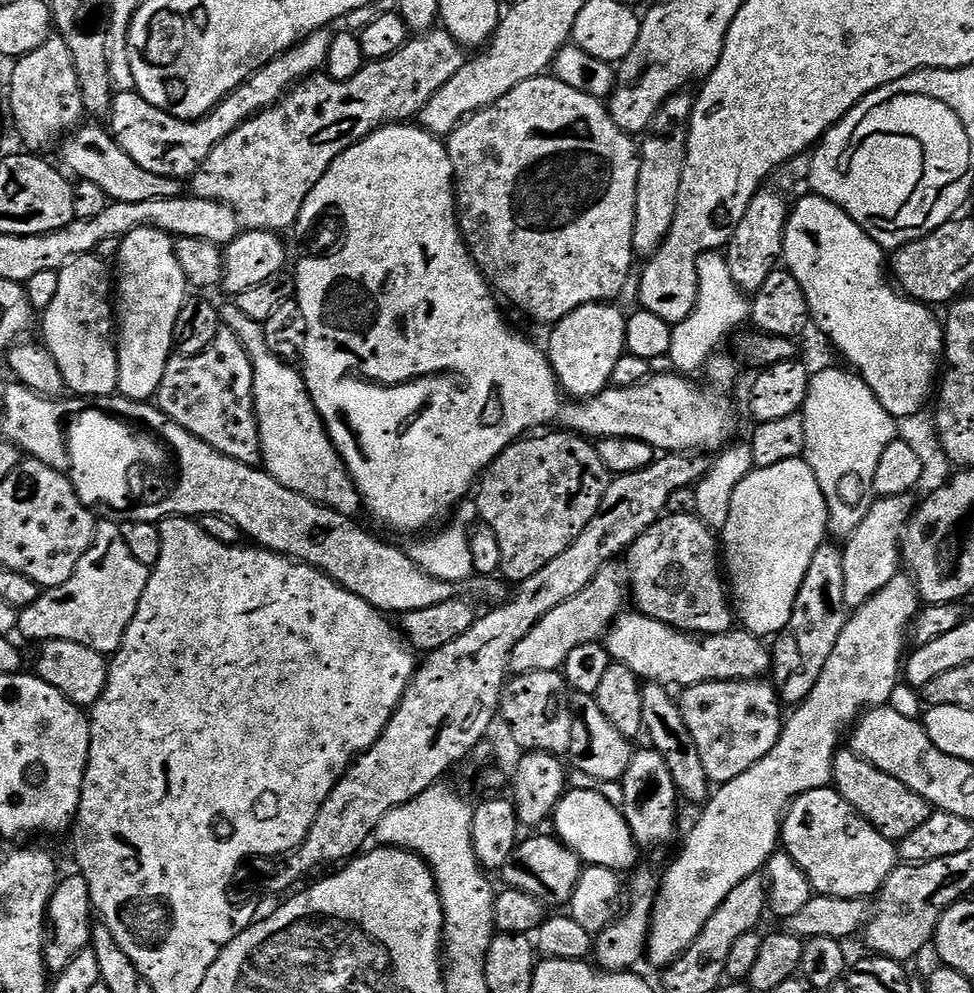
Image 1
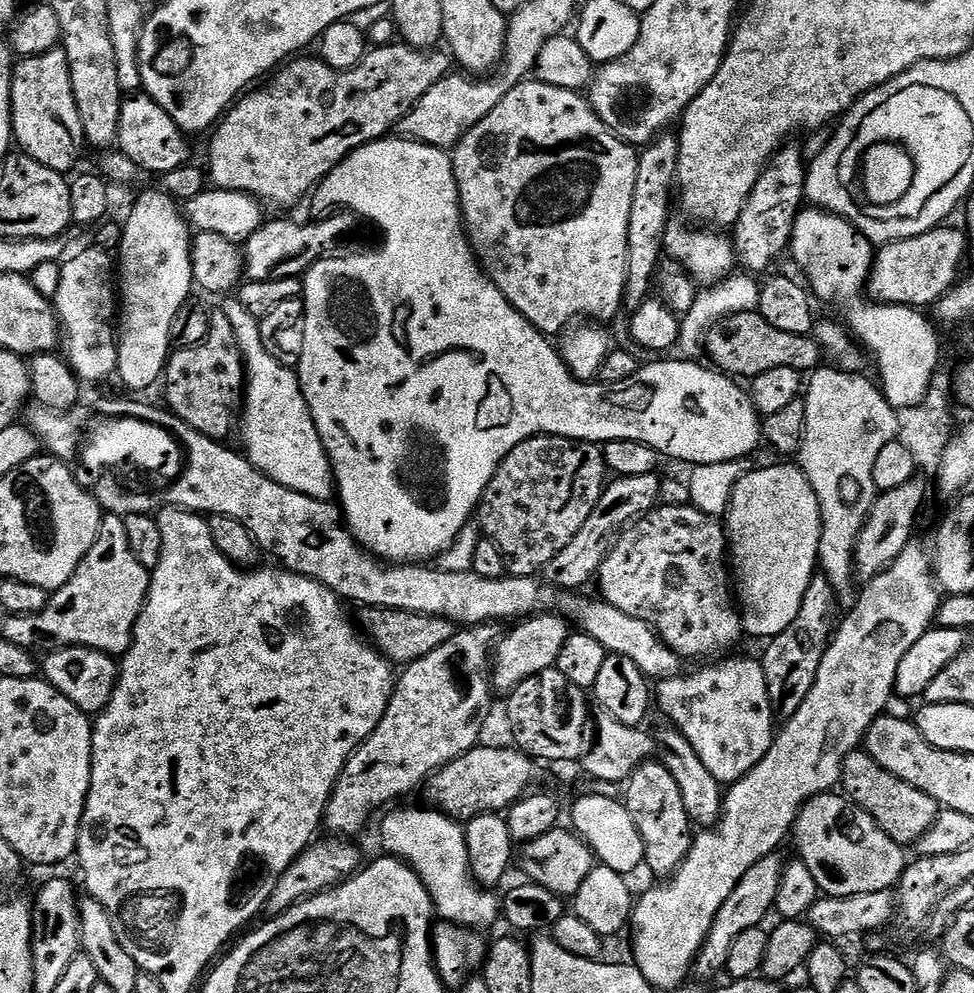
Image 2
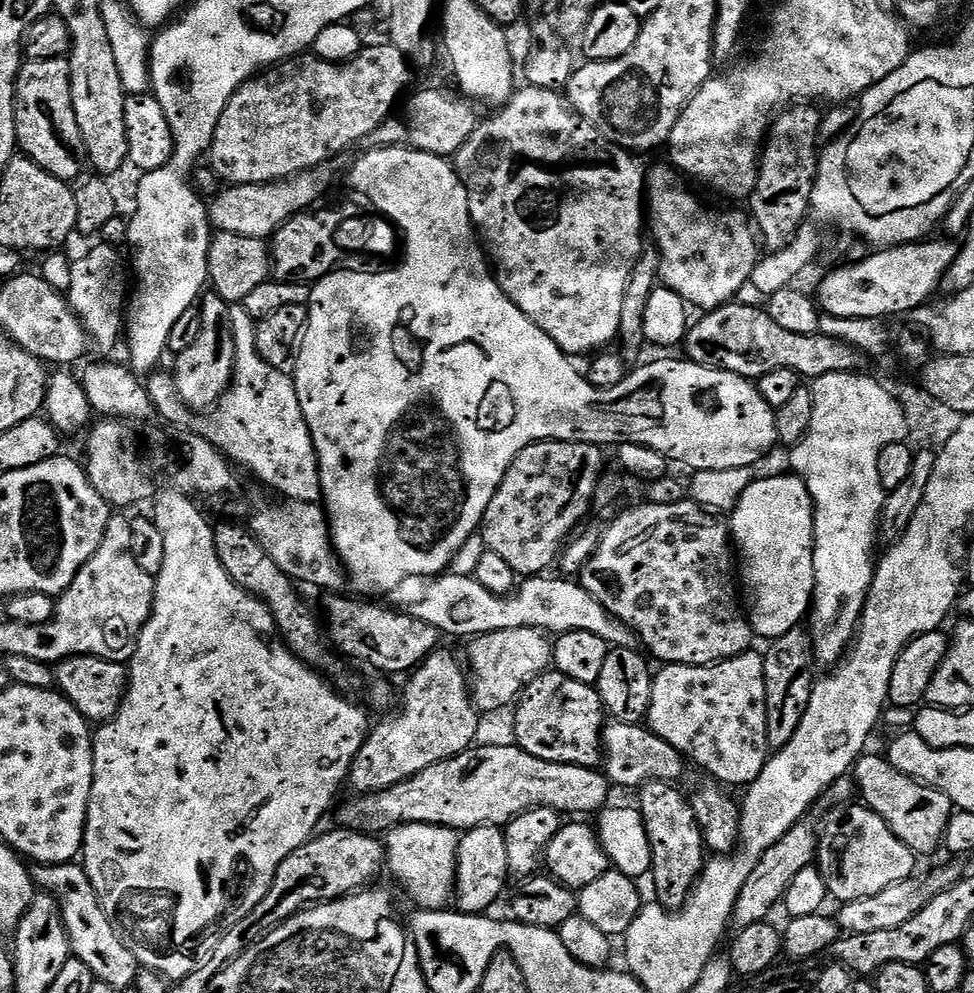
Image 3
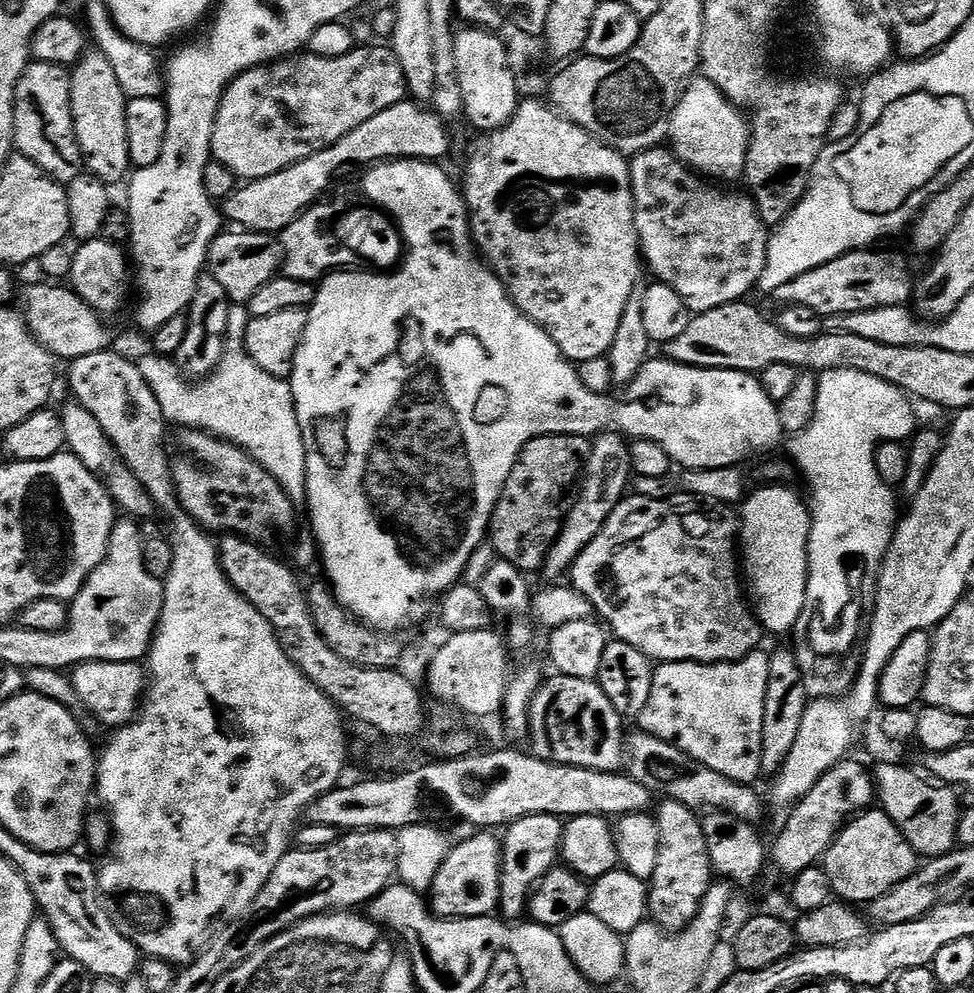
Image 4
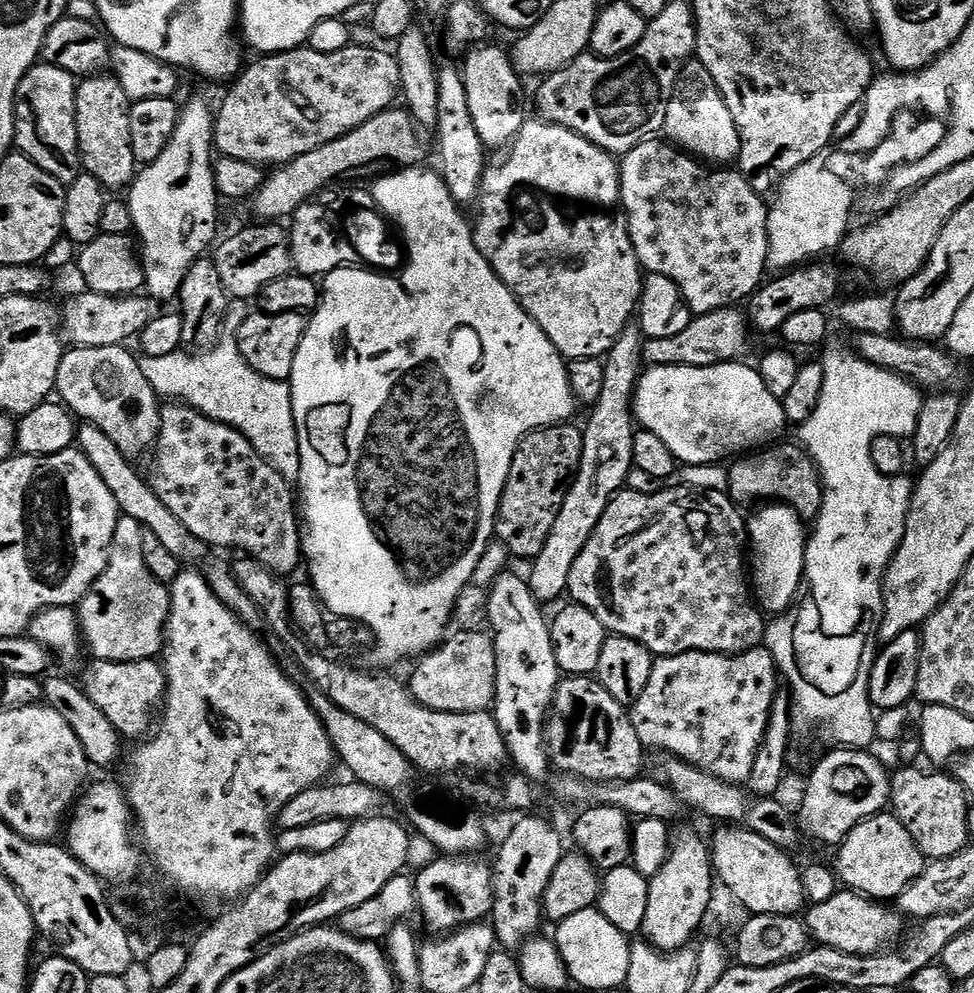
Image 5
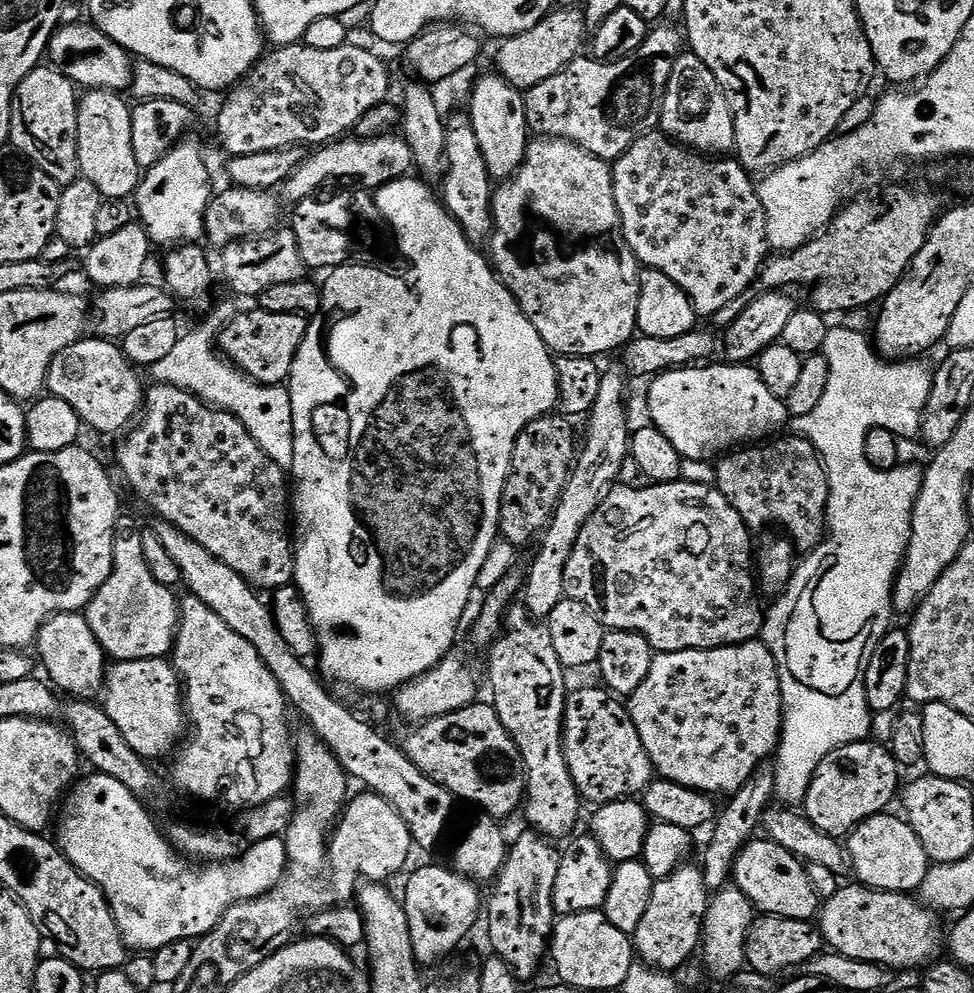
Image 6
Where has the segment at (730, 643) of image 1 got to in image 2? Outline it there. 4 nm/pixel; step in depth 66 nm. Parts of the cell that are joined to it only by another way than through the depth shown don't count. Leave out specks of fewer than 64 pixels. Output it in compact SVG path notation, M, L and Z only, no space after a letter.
M584 594L561 596L564 597L560 600L559 611L579 631L585 632L590 638L595 638L597 642L602 642L602 646L609 654L630 658L649 681L659 682L669 680L671 676L681 675L682 657L674 650L670 650L670 646L666 646L664 639L650 625L642 622L642 618L630 618L630 614L622 614L618 606L610 606L602 598L587 600Z

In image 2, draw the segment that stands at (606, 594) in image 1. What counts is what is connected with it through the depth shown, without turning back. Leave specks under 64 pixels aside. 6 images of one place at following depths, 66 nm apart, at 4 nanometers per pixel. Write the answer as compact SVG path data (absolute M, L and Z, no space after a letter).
M536 614L513 628L516 629L509 636L507 633L494 648L492 683L497 693L511 694L524 680L553 667L570 635L569 621L560 614Z

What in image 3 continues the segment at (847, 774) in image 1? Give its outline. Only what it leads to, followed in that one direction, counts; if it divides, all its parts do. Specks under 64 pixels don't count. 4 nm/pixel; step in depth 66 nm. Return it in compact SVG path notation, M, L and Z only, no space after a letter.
M861 755L854 765L854 784L859 799L874 810L874 814L878 814L878 818L882 818L882 822L886 822L893 834L917 857L923 858L936 847L939 849L954 811L952 800L946 798L942 790L930 784L921 784L919 780L894 770L892 763L883 755L868 755Z

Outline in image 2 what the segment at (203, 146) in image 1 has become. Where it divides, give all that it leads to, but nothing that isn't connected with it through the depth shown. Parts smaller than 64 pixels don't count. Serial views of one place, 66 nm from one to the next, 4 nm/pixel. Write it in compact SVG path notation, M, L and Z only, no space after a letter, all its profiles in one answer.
M128 94L121 99L118 148L145 173L173 172L189 163L188 140L189 137L176 125L174 118L170 118L170 114L166 114L166 110L162 110L162 106L158 106L158 102L154 102L151 96Z

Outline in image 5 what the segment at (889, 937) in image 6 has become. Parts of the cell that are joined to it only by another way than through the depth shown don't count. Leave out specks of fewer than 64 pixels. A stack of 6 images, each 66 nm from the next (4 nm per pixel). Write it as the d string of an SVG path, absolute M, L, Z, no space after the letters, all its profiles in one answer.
M838 890L834 898L813 904L807 909L806 923L809 937L817 945L842 950L846 954L872 956L876 952L891 949L905 935L906 920L895 907L887 903L869 900L851 890Z

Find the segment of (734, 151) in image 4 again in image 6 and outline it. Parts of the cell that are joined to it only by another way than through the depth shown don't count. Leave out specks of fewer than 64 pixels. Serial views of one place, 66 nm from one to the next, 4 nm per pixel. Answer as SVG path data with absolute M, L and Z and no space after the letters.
M681 54L674 62L670 82L666 86L666 98L660 115L660 128L678 144L701 154L720 158L736 147L736 131L732 111L724 91L714 74L696 56Z

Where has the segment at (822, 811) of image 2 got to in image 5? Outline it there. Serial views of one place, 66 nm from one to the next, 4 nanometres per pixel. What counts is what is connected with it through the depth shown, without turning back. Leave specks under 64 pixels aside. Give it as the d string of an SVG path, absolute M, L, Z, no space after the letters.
M891 811L862 821L838 846L834 871L845 889L860 893L869 900L892 902L901 896L924 873L926 857L910 838L910 830Z

